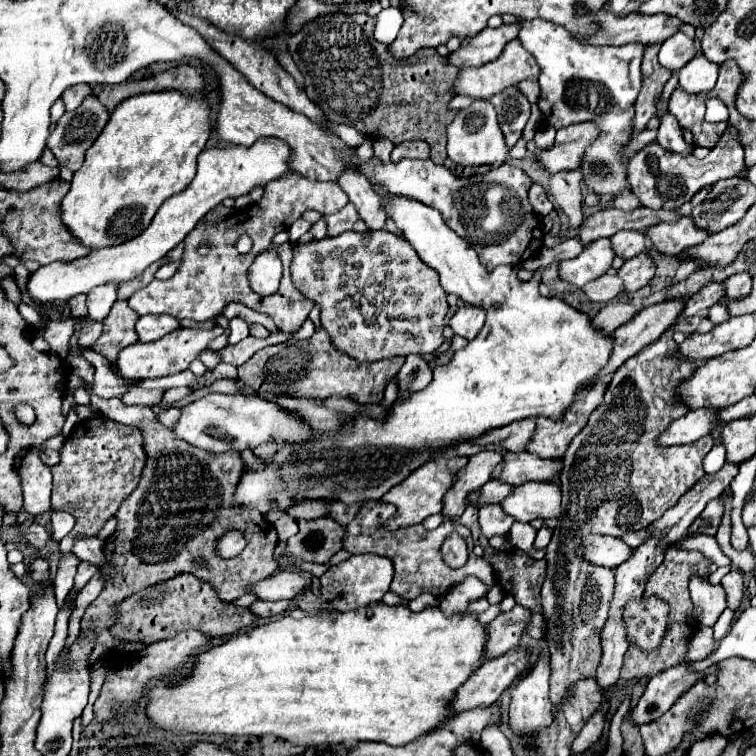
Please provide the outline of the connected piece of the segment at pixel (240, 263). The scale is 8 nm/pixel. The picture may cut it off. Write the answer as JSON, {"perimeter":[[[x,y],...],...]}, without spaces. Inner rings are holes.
{"perimeter":[[[290,172],[284,178],[270,182],[264,188],[264,196],[260,198],[260,202],[256,202],[252,208],[240,210],[224,222],[200,220],[196,224],[196,228],[184,238],[182,264],[176,270],[176,274],[168,280],[152,280],[146,288],[134,292],[128,298],[128,306],[140,316],[142,314],[170,314],[174,318],[192,318],[196,322],[204,322],[214,316],[220,316],[222,308],[228,302],[242,302],[256,312],[268,314],[282,332],[296,332],[304,324],[304,320],[308,318],[308,312],[314,308],[314,304],[310,300],[306,300],[294,288],[294,284],[290,280],[290,262],[292,262],[292,254],[294,254],[292,244],[278,246],[278,256],[284,266],[278,294],[262,298],[252,292],[250,280],[248,280],[250,264],[254,262],[254,258],[260,252],[270,250],[270,246],[272,246],[270,240],[276,234],[276,228],[284,230],[284,224],[282,224],[284,220],[292,220],[294,214],[298,220],[306,210],[316,210],[323,216],[336,214],[346,204],[348,204],[348,196],[344,194],[344,190],[340,190],[340,186],[336,186],[336,182],[318,182],[318,180],[312,182],[300,174]],[[242,234],[252,234],[254,244],[252,244],[252,252],[248,252],[248,254],[240,254],[236,250],[236,240]],[[208,240],[212,244],[210,254],[198,256],[196,254],[198,244],[208,242]]]}

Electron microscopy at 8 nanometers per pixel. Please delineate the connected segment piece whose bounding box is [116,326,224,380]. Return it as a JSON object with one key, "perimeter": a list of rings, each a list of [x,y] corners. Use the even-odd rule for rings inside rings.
{"perimeter":[[[214,326],[210,330],[204,328],[180,328],[172,334],[166,334],[164,338],[156,340],[156,342],[136,342],[124,350],[120,350],[118,358],[116,358],[116,366],[120,370],[120,374],[124,378],[134,378],[134,380],[144,380],[144,378],[162,378],[162,376],[172,376],[178,372],[184,372],[188,368],[188,364],[198,358],[198,354],[202,350],[206,350],[206,346],[220,336],[224,330],[220,326]]]}

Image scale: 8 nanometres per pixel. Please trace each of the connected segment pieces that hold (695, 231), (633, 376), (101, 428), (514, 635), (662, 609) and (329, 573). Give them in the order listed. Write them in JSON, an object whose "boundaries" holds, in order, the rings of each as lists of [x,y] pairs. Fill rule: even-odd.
{"boundaries":[[[[684,216],[676,224],[652,226],[646,230],[646,234],[660,252],[672,256],[678,256],[688,248],[700,246],[700,242],[704,242],[710,236],[708,230],[700,230],[700,226],[692,222],[692,216]]],[[[666,330],[656,342],[640,350],[628,362],[624,362],[604,396],[604,402],[592,412],[586,428],[574,438],[572,446],[564,456],[564,470],[560,474],[562,488],[562,516],[558,518],[558,526],[552,534],[550,544],[546,546],[546,562],[548,574],[542,584],[542,616],[546,624],[544,640],[550,650],[550,698],[552,698],[552,714],[560,708],[560,702],[568,698],[570,688],[576,680],[596,678],[596,666],[602,658],[600,634],[608,620],[610,602],[614,596],[614,572],[596,564],[586,562],[580,554],[580,538],[584,534],[604,534],[604,536],[622,536],[624,532],[648,528],[656,518],[676,506],[680,496],[694,486],[702,476],[702,460],[714,446],[712,436],[702,436],[692,444],[678,446],[660,446],[658,438],[680,416],[688,414],[688,406],[676,396],[678,384],[686,382],[694,370],[700,366],[696,360],[682,360],[678,354],[678,344],[672,340],[674,330]]],[[[104,416],[82,420],[74,426],[60,450],[60,462],[52,466],[52,510],[66,510],[76,518],[72,534],[60,540],[60,552],[72,552],[72,542],[76,538],[98,536],[100,528],[116,514],[120,504],[138,486],[146,460],[144,436],[134,426],[118,424]]],[[[516,604],[510,612],[500,614],[488,624],[488,644],[486,644],[486,658],[496,658],[508,650],[512,650],[520,636],[528,626],[530,610]]],[[[642,596],[624,606],[624,628],[630,644],[642,652],[652,652],[668,632],[670,606],[656,596]]],[[[358,554],[352,556],[344,562],[340,562],[338,566],[332,566],[330,570],[326,570],[320,576],[320,586],[322,586],[322,596],[316,598],[310,588],[306,590],[306,594],[300,598],[298,606],[302,610],[338,610],[338,612],[350,612],[354,608],[360,606],[368,606],[372,602],[382,602],[382,596],[390,590],[390,582],[392,582],[392,574],[394,574],[394,566],[392,566],[392,558],[386,556],[378,556],[378,554]]]]}

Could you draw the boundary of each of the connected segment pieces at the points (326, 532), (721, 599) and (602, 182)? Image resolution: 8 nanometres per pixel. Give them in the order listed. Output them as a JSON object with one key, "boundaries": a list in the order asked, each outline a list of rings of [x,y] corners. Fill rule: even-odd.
{"boundaries":[[[[330,518],[298,520],[298,526],[298,534],[286,542],[286,550],[282,554],[284,560],[326,564],[338,550],[342,550],[344,526]]],[[[692,574],[690,576],[690,596],[694,604],[692,616],[706,626],[714,626],[718,616],[726,608],[726,594],[720,584],[712,584],[708,576]]],[[[524,20],[522,22],[522,30],[518,34],[522,46],[536,58],[536,62],[540,64],[542,72],[540,72],[540,98],[538,98],[538,108],[542,110],[542,116],[546,120],[546,124],[554,126],[554,128],[564,128],[576,122],[586,122],[592,120],[598,124],[598,128],[602,130],[598,142],[592,144],[592,148],[588,150],[588,188],[600,196],[616,196],[622,190],[630,188],[626,182],[626,164],[622,164],[624,160],[624,150],[626,144],[630,140],[628,132],[630,132],[630,124],[632,124],[632,116],[634,116],[634,100],[640,92],[640,64],[642,64],[642,56],[644,56],[644,46],[642,44],[624,44],[624,46],[592,46],[586,42],[576,40],[568,30],[564,30],[562,26],[556,26],[552,22],[544,22],[544,20]]]]}

